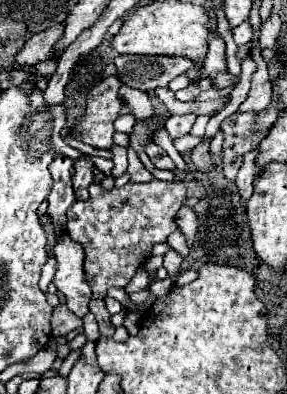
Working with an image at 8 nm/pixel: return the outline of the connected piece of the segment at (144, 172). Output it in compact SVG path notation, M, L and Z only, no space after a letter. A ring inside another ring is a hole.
M128 149L128 175L130 175L130 181L136 181L136 183L144 183L144 181L152 181L152 173L140 163L138 155L132 153L132 149Z

